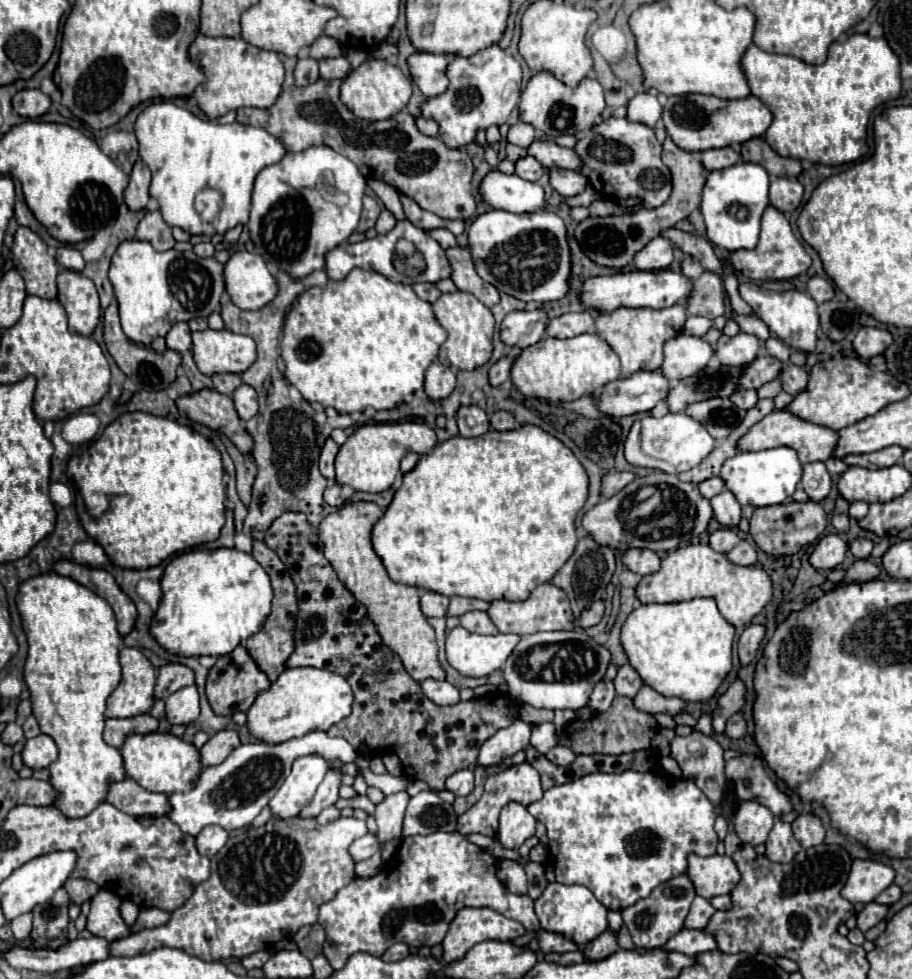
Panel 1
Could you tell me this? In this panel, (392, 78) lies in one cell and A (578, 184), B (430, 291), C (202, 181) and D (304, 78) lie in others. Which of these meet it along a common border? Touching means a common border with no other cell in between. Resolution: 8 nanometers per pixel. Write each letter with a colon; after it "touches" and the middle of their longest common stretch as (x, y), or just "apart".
A: apart
B: apart
C: apart
D: apart

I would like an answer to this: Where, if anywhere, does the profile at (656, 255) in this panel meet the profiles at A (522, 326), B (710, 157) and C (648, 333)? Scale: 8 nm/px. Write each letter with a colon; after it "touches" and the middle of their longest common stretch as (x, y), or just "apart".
A: apart
B: apart
C: apart

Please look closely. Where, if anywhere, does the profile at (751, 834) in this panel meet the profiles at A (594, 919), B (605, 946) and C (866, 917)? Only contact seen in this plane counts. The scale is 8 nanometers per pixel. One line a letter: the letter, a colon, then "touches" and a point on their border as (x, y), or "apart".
A: apart
B: apart
C: apart

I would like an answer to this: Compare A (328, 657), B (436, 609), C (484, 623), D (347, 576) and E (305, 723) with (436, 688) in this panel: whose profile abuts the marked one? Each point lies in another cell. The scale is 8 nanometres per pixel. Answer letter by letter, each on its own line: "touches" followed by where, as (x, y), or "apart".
A: touches (433, 701)
B: apart
C: apart
D: touches (432, 678)
E: apart

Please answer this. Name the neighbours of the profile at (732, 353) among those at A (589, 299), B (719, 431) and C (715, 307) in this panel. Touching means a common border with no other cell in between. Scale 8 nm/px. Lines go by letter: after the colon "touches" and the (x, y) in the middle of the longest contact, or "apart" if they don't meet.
A: apart
B: apart
C: apart

